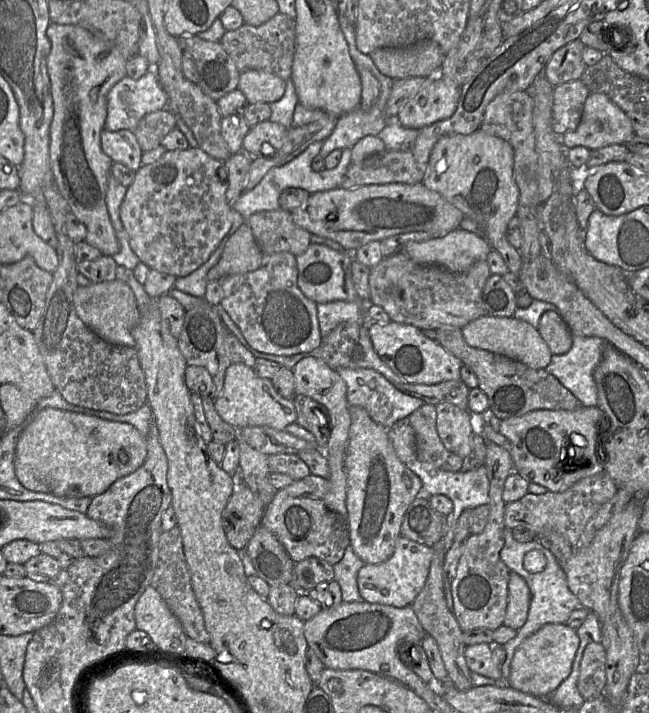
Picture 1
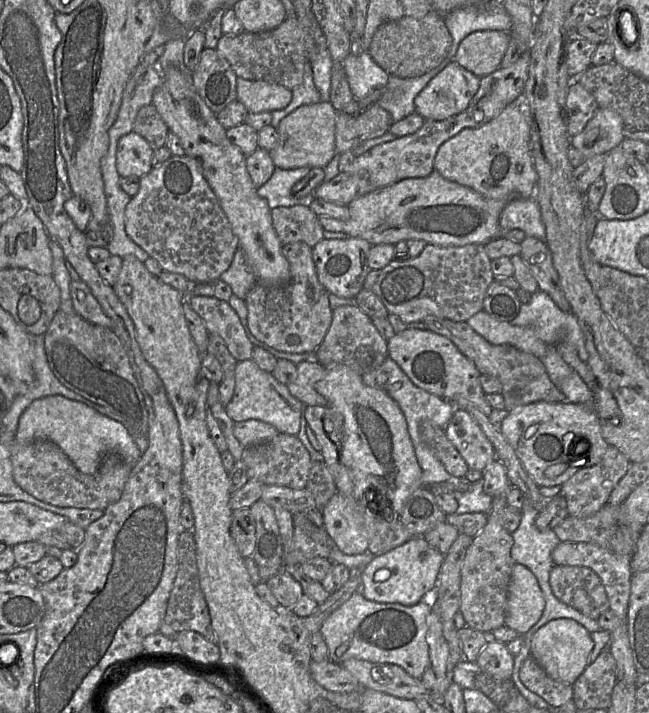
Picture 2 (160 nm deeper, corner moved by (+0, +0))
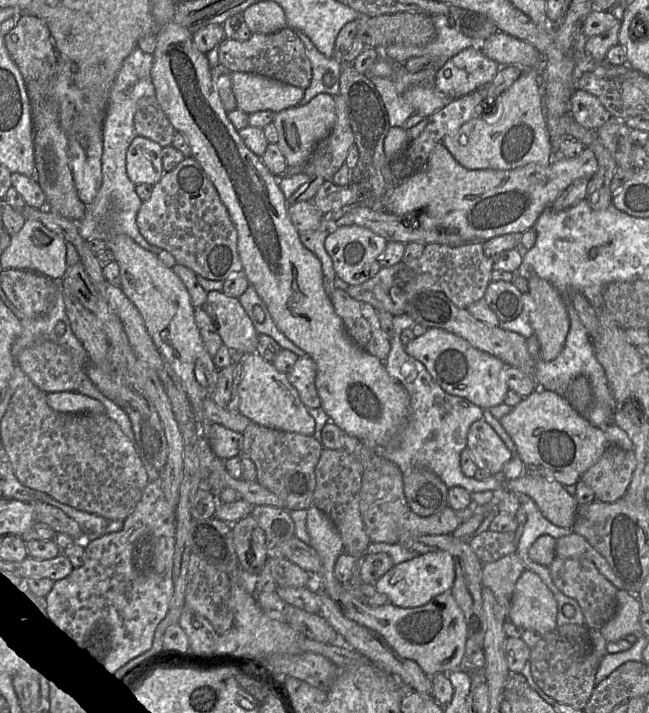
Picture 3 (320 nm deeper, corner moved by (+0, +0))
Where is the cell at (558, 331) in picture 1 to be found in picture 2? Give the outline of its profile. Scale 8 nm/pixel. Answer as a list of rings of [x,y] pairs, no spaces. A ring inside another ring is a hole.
[[[557,342],[554,345],[563,360],[579,374],[594,393],[594,405],[564,402],[533,402],[512,411],[503,420],[501,433],[512,446],[524,470],[538,487],[562,486],[576,472],[591,467],[602,460],[608,444],[595,412],[596,378],[588,364],[583,362],[574,347]],[[566,464],[566,470],[555,478],[548,478],[545,470],[553,465]]]

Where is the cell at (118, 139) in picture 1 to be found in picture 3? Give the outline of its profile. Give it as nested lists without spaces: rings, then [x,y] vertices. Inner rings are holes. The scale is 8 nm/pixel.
[[[137,135],[126,153],[126,171],[135,184],[155,185],[160,181],[163,170],[162,149],[157,142]]]

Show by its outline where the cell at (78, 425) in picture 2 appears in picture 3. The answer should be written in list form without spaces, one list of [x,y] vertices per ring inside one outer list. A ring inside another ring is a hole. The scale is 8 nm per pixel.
[[[75,391],[47,393],[47,404],[60,413],[105,414],[105,408],[98,400]]]

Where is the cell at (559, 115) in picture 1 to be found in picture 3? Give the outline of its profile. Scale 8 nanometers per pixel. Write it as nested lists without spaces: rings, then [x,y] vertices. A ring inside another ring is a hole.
[[[581,89],[575,90],[572,94],[570,115],[581,126],[593,130],[598,130],[611,118],[596,96]]]

